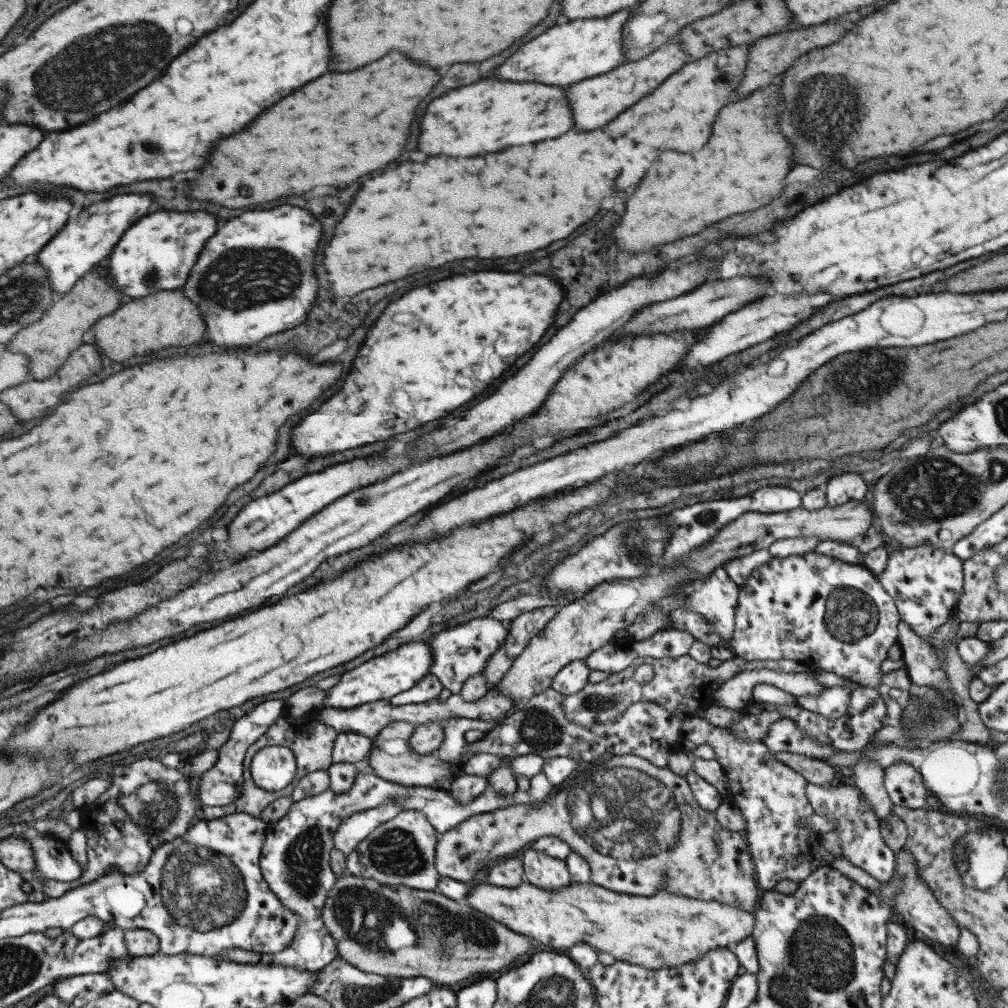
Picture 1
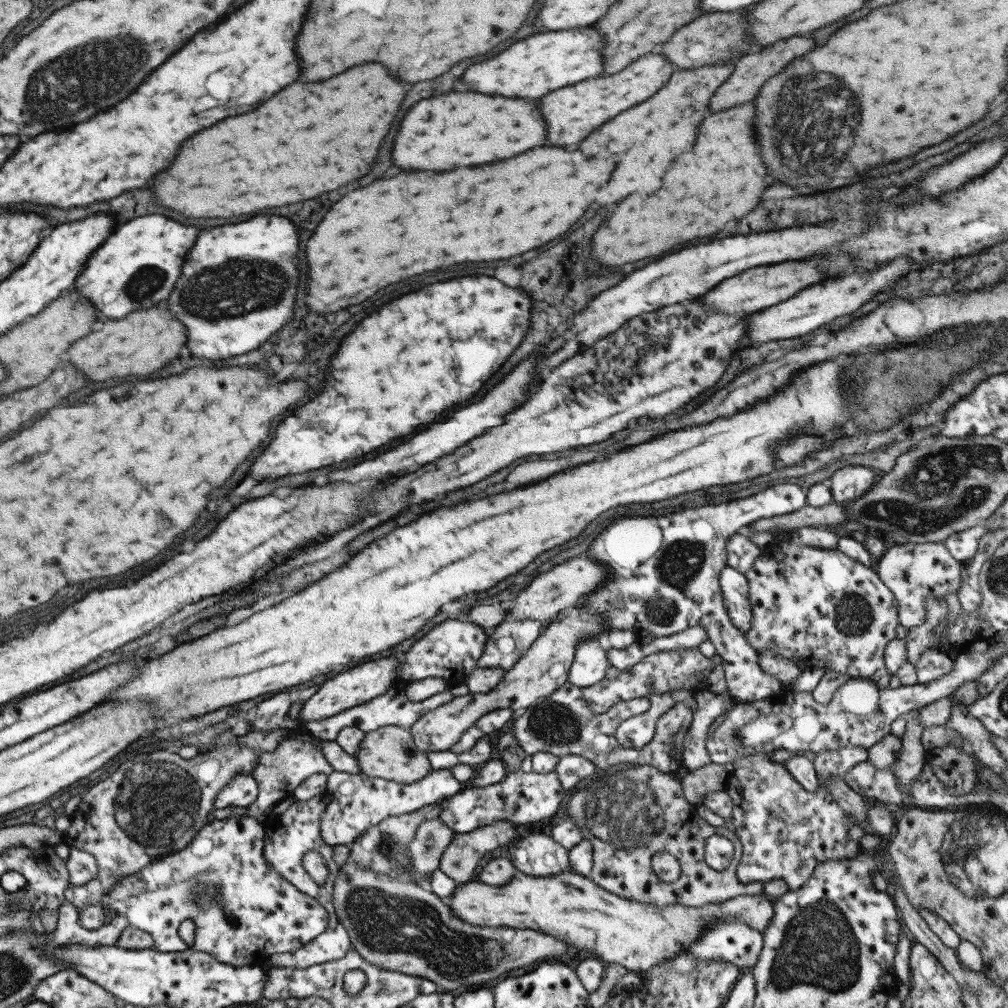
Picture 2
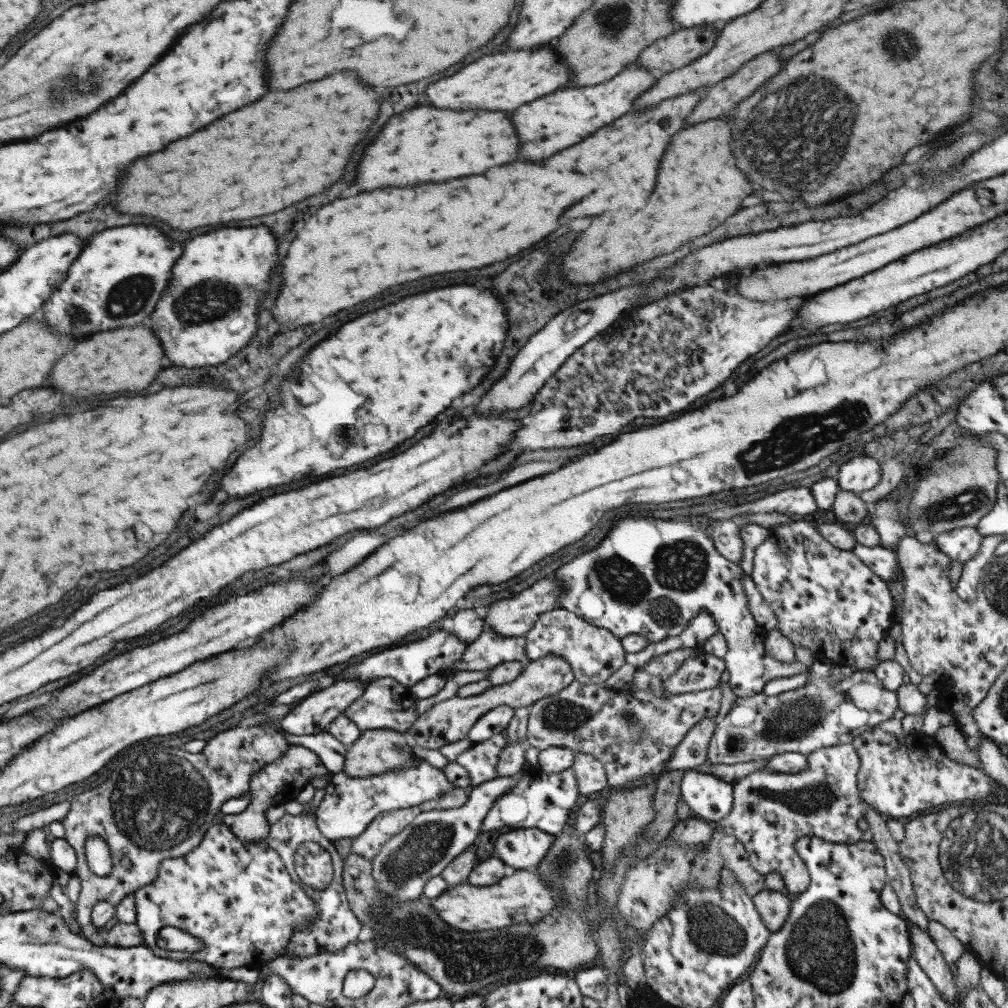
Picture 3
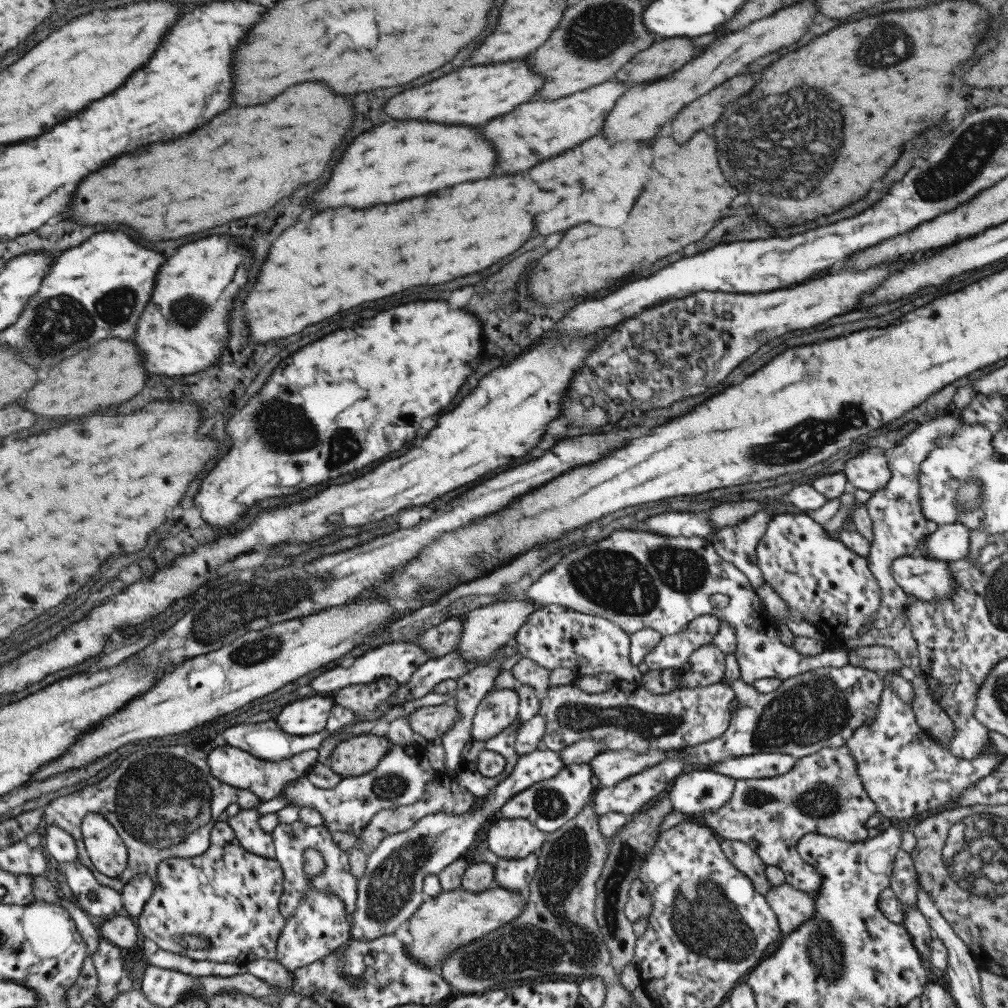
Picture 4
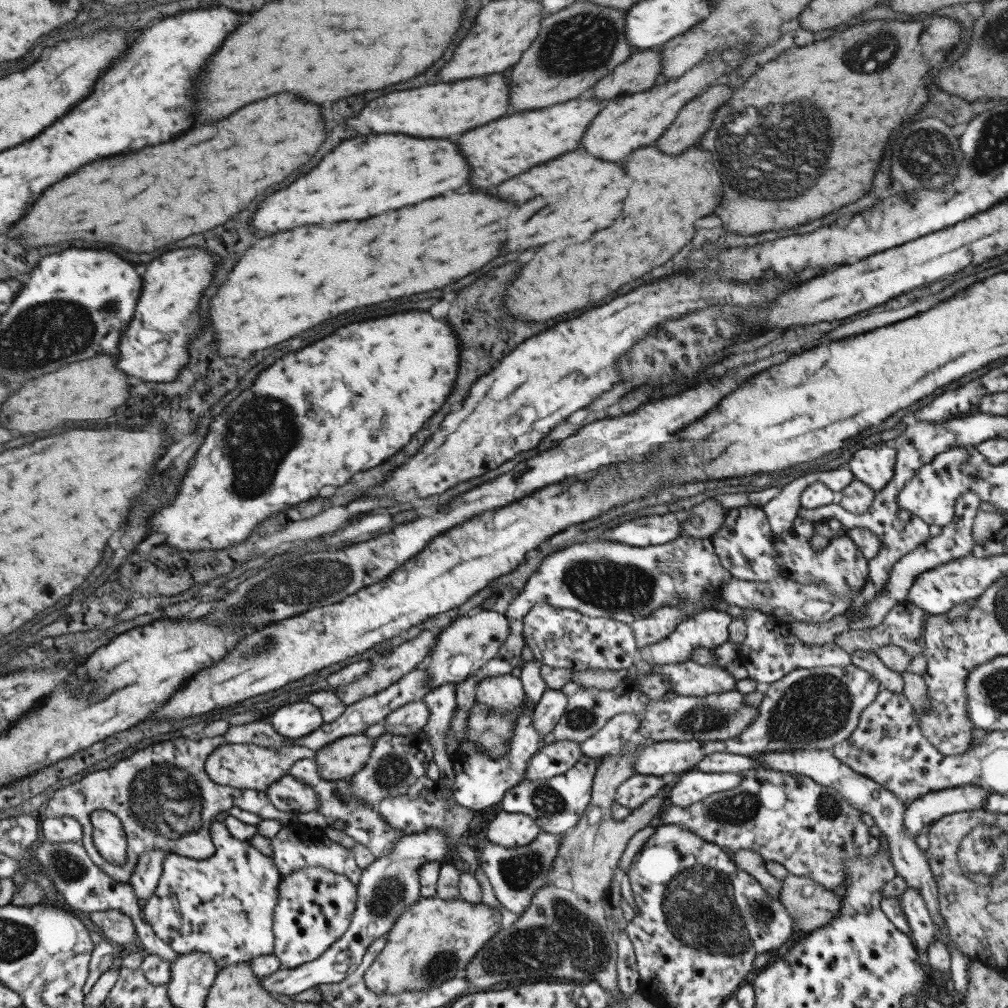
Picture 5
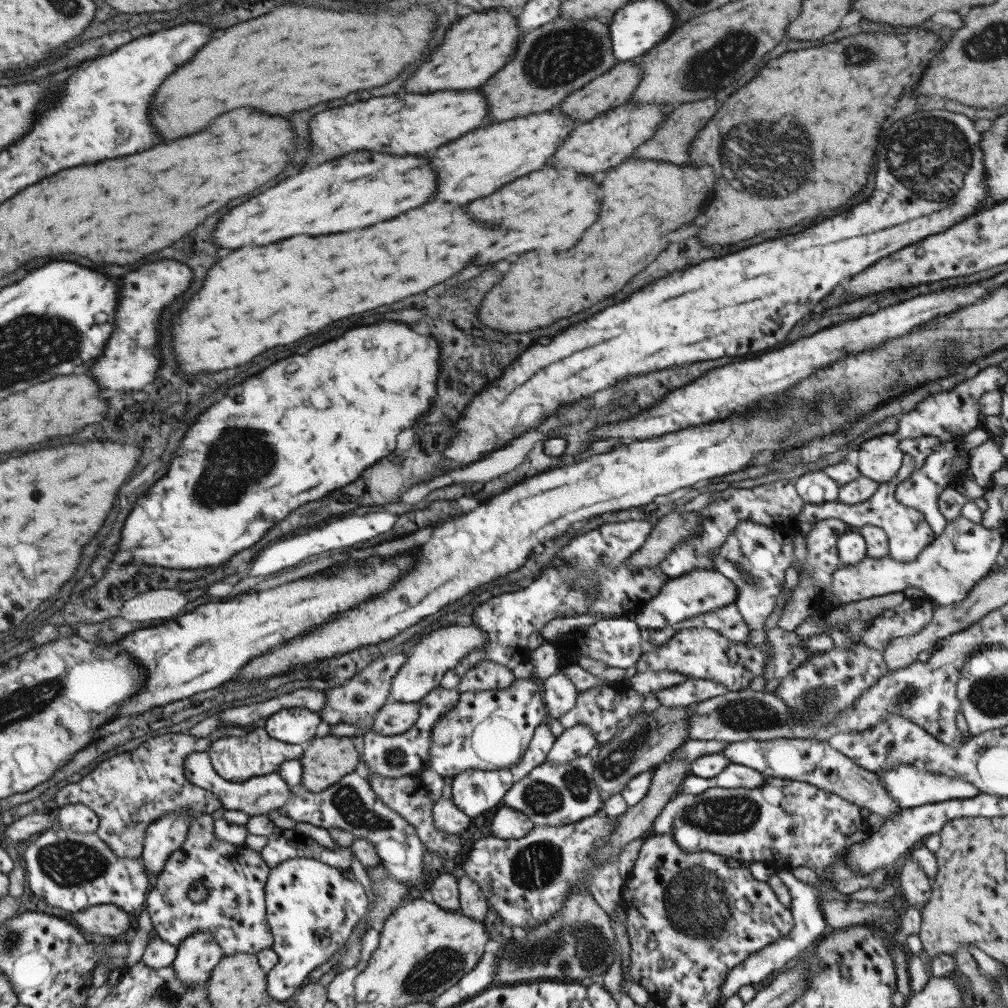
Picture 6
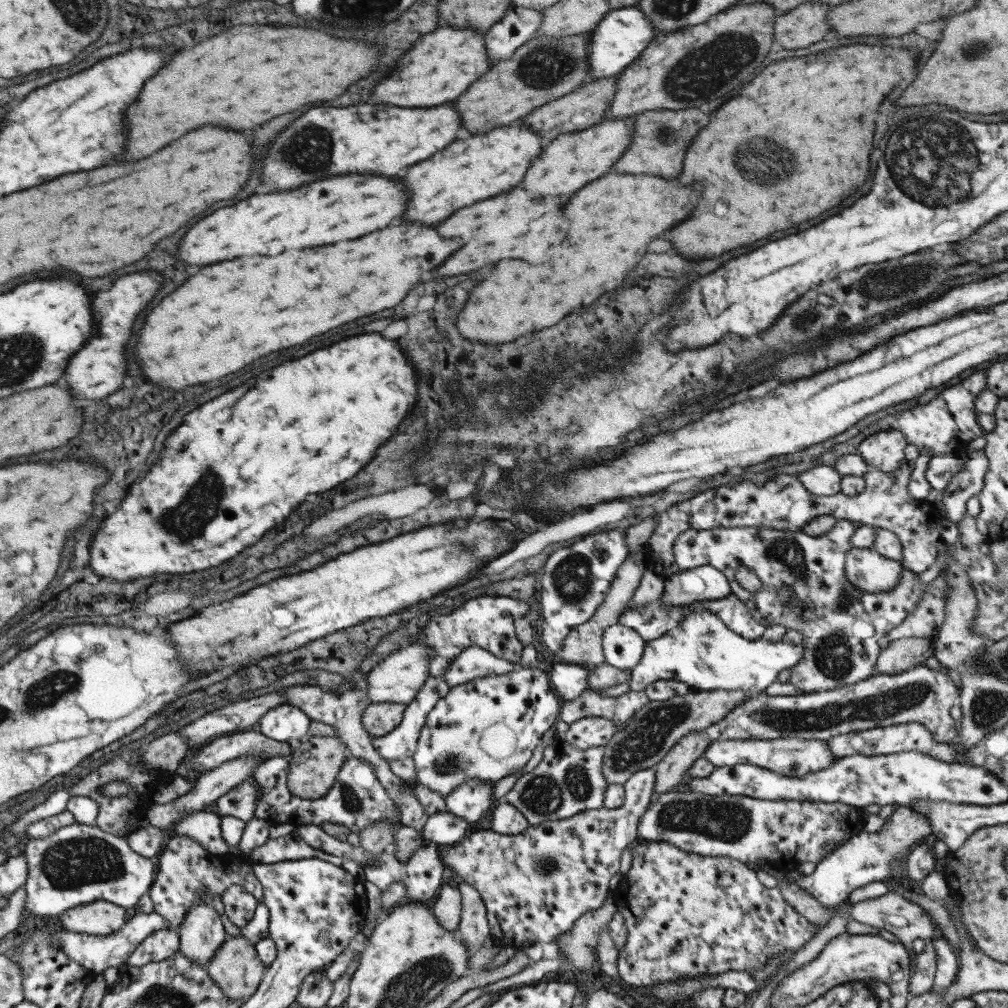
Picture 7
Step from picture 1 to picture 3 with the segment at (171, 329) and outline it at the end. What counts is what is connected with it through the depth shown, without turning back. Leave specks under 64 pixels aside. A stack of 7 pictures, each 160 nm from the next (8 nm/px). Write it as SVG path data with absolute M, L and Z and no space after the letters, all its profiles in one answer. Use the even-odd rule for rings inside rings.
M131 326L131 328L115 328L93 334L91 338L75 344L71 352L61 356L57 364L51 370L51 386L61 390L65 396L71 398L83 398L91 394L115 394L121 390L141 390L149 386L149 382L155 378L155 374L161 370L161 358L165 354L161 352L159 340L153 336L153 332L145 326Z

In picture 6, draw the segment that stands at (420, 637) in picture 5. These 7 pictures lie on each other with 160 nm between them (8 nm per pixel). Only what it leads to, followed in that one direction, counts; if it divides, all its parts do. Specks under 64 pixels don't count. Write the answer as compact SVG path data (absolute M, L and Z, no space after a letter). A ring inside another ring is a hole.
M401 650L388 652L371 661L349 680L342 682L340 686L325 689L324 705L317 712L320 720L328 725L337 725L339 722L343 722L354 727L362 727L372 724L374 713L388 700L391 679L397 674L407 657L408 654Z

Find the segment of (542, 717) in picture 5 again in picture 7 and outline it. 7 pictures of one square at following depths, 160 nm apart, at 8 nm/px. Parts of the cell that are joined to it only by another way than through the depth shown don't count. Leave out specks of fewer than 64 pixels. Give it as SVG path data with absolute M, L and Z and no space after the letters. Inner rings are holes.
M557 663L551 666L548 679L551 688L562 702L573 700L581 691L588 688L588 672L588 666L580 666L577 663Z

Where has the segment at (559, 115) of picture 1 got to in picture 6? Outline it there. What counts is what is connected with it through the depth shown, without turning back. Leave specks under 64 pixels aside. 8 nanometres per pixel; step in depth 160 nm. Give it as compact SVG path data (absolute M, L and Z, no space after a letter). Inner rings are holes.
M351 152L257 194L245 204L229 210L213 230L219 248L235 250L247 244L265 246L287 236L325 232L349 232L379 220L389 220L409 208L425 204L435 194L437 182L429 162L413 156L387 156L379 152Z

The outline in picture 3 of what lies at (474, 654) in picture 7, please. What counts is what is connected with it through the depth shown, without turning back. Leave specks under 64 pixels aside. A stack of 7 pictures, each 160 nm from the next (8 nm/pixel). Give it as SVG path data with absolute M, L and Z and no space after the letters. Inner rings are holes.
M507 705L492 708L477 719L477 722L467 732L466 737L474 744L505 731L513 713L514 709Z

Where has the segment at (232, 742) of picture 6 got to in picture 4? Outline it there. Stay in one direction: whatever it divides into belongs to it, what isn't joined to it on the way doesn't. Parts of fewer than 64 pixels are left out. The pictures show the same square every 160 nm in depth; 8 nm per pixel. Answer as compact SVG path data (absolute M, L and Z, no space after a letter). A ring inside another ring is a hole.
M225 745L210 750L206 763L210 768L211 777L215 777L225 784L248 790L259 799L259 802L263 803L278 796L290 780L305 777L306 770L316 761L316 758L317 750L311 749L294 754L289 758L269 761L258 756L251 756L241 748Z

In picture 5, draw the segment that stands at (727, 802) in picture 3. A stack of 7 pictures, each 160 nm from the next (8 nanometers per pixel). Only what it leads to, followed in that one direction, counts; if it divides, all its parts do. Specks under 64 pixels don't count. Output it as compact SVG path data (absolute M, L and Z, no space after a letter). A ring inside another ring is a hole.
M695 768L677 775L675 784L667 792L669 802L685 808L710 794L731 790L742 779L741 772L701 772Z

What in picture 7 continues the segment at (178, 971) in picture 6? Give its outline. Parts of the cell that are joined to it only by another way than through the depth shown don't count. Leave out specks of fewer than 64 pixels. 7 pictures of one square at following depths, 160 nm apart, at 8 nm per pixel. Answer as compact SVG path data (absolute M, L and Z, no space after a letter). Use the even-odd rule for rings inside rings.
M193 903L178 926L178 951L191 963L205 967L227 938L223 918L205 903Z

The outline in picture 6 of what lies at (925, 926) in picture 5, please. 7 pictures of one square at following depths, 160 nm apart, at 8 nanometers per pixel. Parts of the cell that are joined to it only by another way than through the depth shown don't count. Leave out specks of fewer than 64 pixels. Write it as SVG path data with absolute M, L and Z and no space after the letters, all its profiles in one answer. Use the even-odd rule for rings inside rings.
M905 861L899 872L899 886L907 906L920 910L930 896L930 885L927 876L915 861Z

